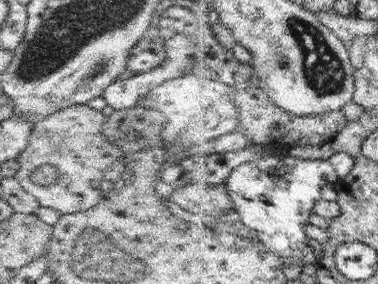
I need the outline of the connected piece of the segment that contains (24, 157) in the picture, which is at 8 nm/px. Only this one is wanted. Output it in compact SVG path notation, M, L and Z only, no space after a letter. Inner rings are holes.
M80 104L61 108L36 121L26 149L16 158L19 163L16 179L20 186L39 199L40 206L57 209L61 214L88 211L104 201L106 194L100 190L100 185L105 171L114 162L126 158L121 147L102 134L102 125L106 120L100 110ZM42 165L54 165L57 169L58 178L54 185L43 187L32 181L32 173Z

